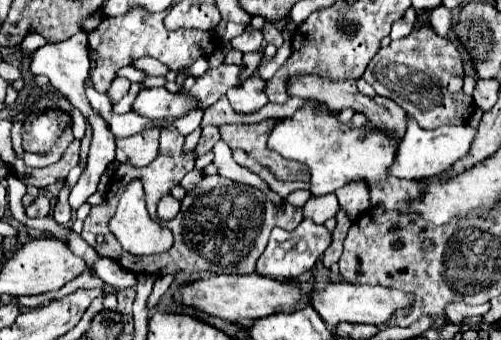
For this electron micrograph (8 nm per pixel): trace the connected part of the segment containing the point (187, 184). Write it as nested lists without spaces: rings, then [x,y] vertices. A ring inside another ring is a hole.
[[[192,169],[182,181],[180,181],[180,187],[186,189],[186,191],[192,191],[192,187],[196,187],[196,183],[202,179],[202,171],[198,169]]]

